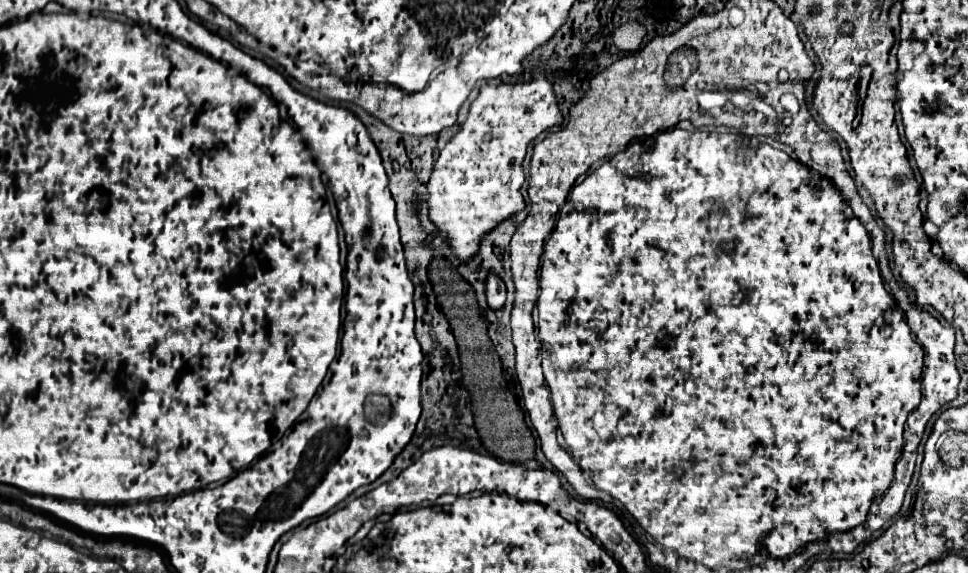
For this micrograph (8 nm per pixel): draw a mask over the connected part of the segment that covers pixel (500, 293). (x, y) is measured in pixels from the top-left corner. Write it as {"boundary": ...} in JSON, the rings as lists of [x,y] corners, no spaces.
{"boundary":[[[495,274],[487,278],[487,302],[493,310],[501,310],[505,306],[505,284]]]}

